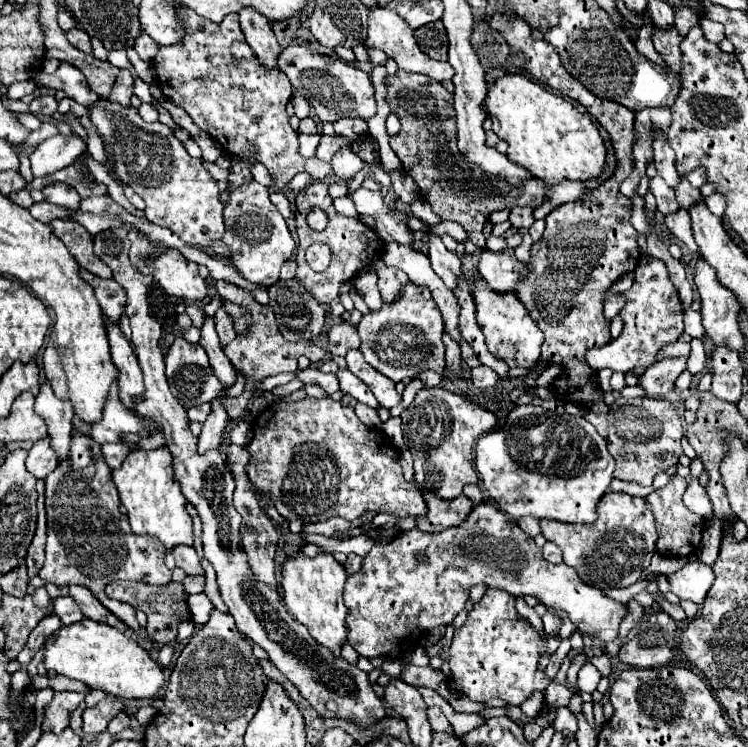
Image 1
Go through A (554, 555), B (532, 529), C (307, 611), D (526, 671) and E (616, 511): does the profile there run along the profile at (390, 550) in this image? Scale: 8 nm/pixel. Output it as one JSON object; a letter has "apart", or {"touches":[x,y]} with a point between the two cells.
{"A":{"touches":[549,560]},"B":{"touches":[522,530]},"C":{"touches":[346,607]},"D":{"touches":[503,590]},"E":{"touches":[581,578]}}

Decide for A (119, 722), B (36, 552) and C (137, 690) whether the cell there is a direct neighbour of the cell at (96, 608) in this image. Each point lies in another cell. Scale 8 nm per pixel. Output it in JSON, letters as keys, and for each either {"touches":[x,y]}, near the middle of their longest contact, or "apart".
{"A":"apart","B":"apart","C":{"touches":[104,622]}}

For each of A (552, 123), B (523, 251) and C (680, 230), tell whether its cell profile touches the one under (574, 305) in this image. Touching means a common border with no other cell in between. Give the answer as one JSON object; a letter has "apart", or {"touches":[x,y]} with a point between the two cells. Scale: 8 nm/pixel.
{"A":{"touches":[540,81]},"B":{"touches":[530,253]},"C":"apart"}

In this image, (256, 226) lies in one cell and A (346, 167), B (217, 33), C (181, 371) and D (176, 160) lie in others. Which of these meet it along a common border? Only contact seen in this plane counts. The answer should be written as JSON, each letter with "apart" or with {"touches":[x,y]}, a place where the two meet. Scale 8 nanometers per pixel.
{"A":"apart","B":{"touches":[234,188]},"C":"apart","D":{"touches":[223,222]}}

